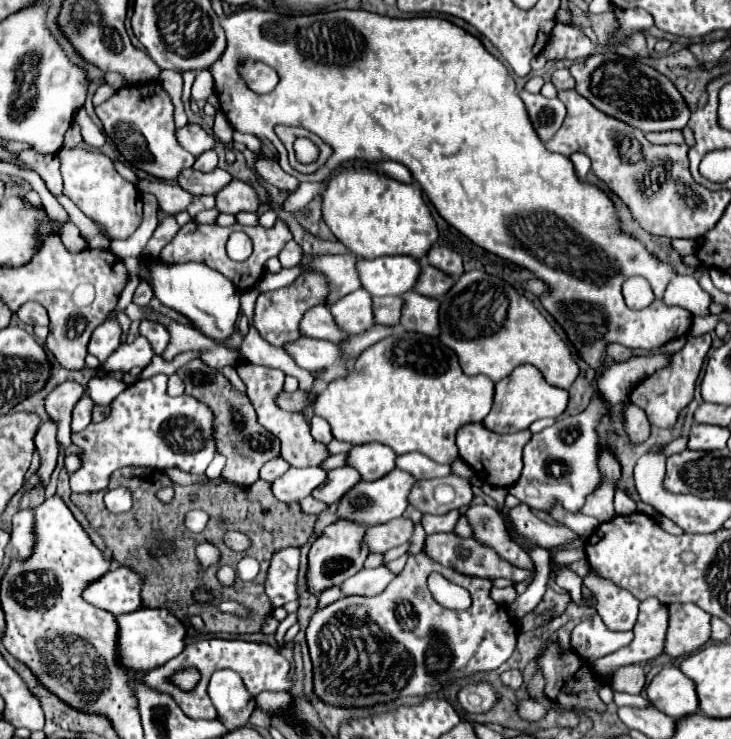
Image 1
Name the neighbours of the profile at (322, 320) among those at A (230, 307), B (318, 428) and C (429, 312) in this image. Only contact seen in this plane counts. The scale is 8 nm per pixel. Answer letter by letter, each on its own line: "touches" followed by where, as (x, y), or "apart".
A: apart
B: apart
C: apart

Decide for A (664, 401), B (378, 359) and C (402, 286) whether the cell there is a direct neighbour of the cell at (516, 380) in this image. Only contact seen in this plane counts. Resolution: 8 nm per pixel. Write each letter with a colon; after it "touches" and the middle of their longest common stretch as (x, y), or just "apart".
A: apart
B: touches (492, 401)
C: apart

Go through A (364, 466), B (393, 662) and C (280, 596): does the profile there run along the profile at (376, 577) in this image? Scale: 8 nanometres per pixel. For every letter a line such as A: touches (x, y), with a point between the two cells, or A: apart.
A: apart
B: touches (372, 594)
C: apart

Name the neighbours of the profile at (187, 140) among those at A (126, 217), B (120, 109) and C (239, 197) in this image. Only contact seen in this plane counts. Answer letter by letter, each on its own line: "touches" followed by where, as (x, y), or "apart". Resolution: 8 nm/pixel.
A: apart
B: touches (182, 145)
C: apart

